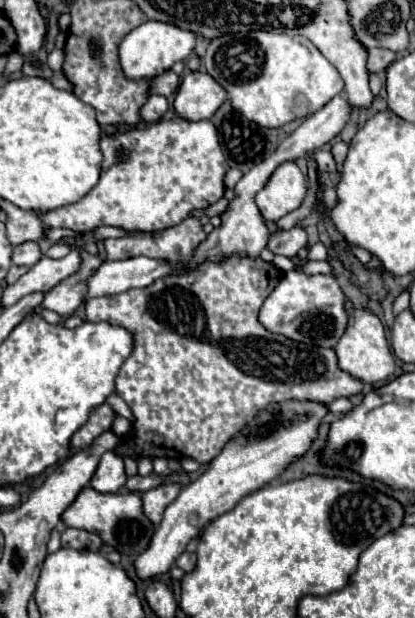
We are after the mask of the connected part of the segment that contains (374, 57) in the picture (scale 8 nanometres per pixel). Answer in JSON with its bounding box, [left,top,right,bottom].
[367,48,397,74]

